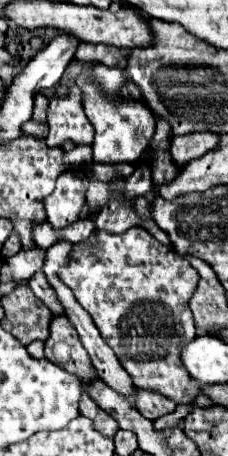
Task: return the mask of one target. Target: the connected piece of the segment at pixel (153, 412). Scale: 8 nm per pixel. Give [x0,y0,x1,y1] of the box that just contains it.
[135,388,177,420]

